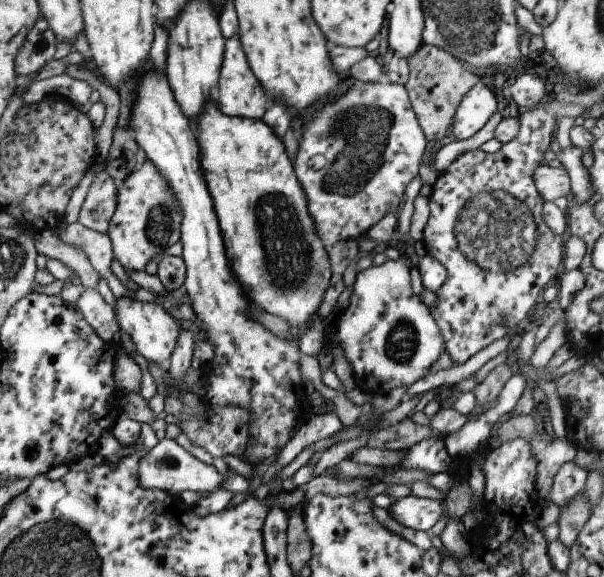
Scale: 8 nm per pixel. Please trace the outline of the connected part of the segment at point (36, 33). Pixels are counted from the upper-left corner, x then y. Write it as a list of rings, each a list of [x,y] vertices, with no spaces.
[[[40,16],[26,34],[18,54],[16,54],[16,74],[30,76],[38,70],[42,70],[56,52],[57,40],[54,32],[50,30],[44,16]]]

